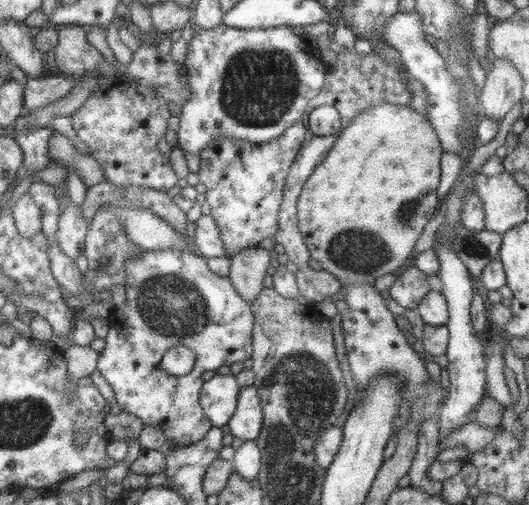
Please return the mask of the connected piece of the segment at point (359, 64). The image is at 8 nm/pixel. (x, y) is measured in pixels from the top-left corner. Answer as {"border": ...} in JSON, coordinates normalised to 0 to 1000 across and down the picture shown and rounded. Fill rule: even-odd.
{"border":[[[656,95],[650,103],[637,107],[628,131],[614,131],[612,164],[605,180],[592,192],[578,214],[575,214],[571,244],[580,248],[582,226],[597,212],[622,208],[631,214],[641,228],[645,251],[662,248],[662,240],[681,228],[692,214],[722,204],[735,204],[752,210],[771,210],[779,188],[767,176],[767,156],[764,145],[718,113],[699,103],[681,109],[665,95]]]}

